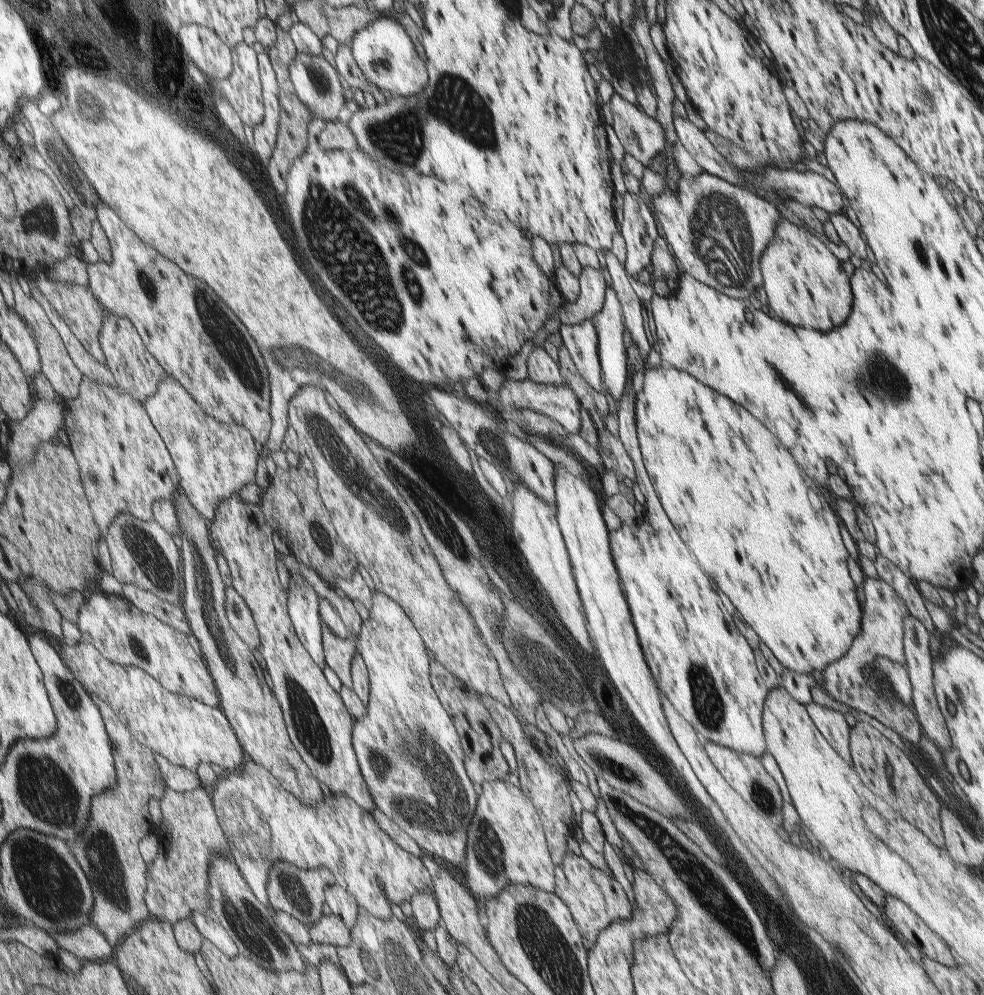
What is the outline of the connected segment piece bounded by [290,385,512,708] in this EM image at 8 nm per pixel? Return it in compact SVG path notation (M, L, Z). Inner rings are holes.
M306 385L306 388L303 388L290 402L290 422L298 430L304 451L313 461L320 503L323 503L330 513L342 543L356 556L358 564L364 566L364 570L370 574L375 590L387 594L404 609L420 636L424 638L425 646L430 654L450 674L464 680L476 692L490 694L492 698L500 700L504 706L510 708L512 702L502 686L504 680L497 658L486 645L473 614L446 581L443 566L430 548L416 515L410 510L400 492L396 490L389 475L382 472L382 468L378 466L376 458L366 446L366 442L362 440L358 429L354 428L352 422L346 420L345 413L338 412L336 408L330 406L326 396L328 396L326 391L319 386Z

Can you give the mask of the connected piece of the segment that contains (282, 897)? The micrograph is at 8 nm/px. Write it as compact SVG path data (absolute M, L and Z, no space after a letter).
M282 860L273 868L271 874L270 898L272 905L277 910L283 910L297 916L309 928L324 918L324 904L327 902L326 888L336 883L330 868L318 868L317 871L308 870Z

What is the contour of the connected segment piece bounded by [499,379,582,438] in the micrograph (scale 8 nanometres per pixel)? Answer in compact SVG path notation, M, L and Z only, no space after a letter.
M530 379L523 381L505 380L499 390L499 400L504 409L529 409L543 414L560 424L566 430L566 438L579 434L581 428L581 402L578 402L574 390L568 384L562 386L548 386L548 384L536 384Z

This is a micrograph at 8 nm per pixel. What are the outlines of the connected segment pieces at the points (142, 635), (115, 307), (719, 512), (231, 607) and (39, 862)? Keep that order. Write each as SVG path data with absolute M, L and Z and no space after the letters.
M92 593L89 601L80 608L80 618L77 626L81 633L81 640L94 644L104 656L111 661L122 666L137 666L146 669L146 672L157 677L158 680L170 689L174 694L188 696L194 700L205 701L210 706L220 706L220 696L217 680L213 676L211 668L208 668L206 660L202 654L196 652L194 644L190 642L190 635L174 628L174 625L166 624L160 617L144 612L134 604L133 600L128 600L126 595L109 595L108 593Z
M100 200L96 203L97 216L101 220L104 230L108 233L112 248L114 250L114 262L109 263L106 261L100 260L98 263L88 263L88 274L90 274L90 288L92 292L96 294L96 298L100 300L102 308L106 310L108 314L115 314L116 316L122 316L122 318L130 318L132 322L138 328L140 334L144 337L148 348L152 351L152 354L156 356L156 360L162 364L166 369L166 372L170 376L174 376L176 380L180 380L186 390L189 390L192 393L192 396L196 398L196 402L205 410L205 412L216 420L224 422L224 424L240 424L240 426L246 426L250 429L250 432L254 435L254 438L257 442L260 442L261 445L268 445L270 442L270 434L272 434L272 388L270 388L270 370L268 370L268 364L264 360L264 354L260 350L260 344L256 342L256 338L252 336L252 332L248 330L248 326L238 318L238 314L216 294L216 290L206 284L204 280L188 274L185 270L182 270L174 260L170 260L169 256L164 256L161 252L158 252L156 248L152 248L147 242L144 242L132 228L130 228L124 219L112 208L108 206L104 201Z
M663 364L662 366L658 366L658 368L647 368L643 374L641 374L641 378L643 379L643 383L646 384L646 388L642 388L642 392L636 393L636 430L638 434L638 442L640 444L640 452L642 454L642 458L644 460L644 466L647 470L648 476L650 480L652 480L652 484L654 486L654 490L656 490L656 494L660 497L662 508L666 510L666 514L670 516L670 520L674 520L674 524L678 526L677 531L681 534L682 540L685 541L686 545L689 545L690 550L694 552L694 556L698 557L698 562L702 565L702 568L705 568L706 572L709 573L711 577L717 582L718 588L722 589L722 592L726 593L726 596L730 597L730 600L734 600L734 604L737 606L738 612L742 614L742 618L750 626L752 626L752 630L758 634L760 640L770 648L773 652L774 656L779 660L784 668L788 668L788 670L792 670L792 672L798 672L798 674L802 674L802 676L812 675L814 670L818 670L823 672L829 664L836 663L837 660L844 659L846 655L849 654L849 651L852 650L850 644L853 644L858 635L861 634L861 626L860 626L860 604L858 604L858 598L856 598L856 586L854 586L854 582L852 582L852 578L850 578L850 574L848 574L848 568L846 568L846 560L848 560L848 552L846 552L846 548L844 548L844 544L842 544L842 538L840 538L840 530L838 530L838 518L836 518L836 514L834 514L834 510L830 510L828 508L828 504L826 504L826 500L824 500L824 496L822 496L822 492L818 492L818 500L822 502L820 504L820 510L818 508L814 508L814 500L812 500L812 496L810 496L810 492L814 490L816 492L816 484L804 474L805 470L802 470L796 462L794 462L794 458L792 458L792 454L780 444L780 440L770 432L771 429L766 428L766 426L762 426L756 417L749 410L742 408L742 405L736 404L735 401L730 400L730 397L726 398L726 396L722 396L722 393L718 394L716 390L710 388L709 385L702 384L702 381L699 381L697 377L690 376L690 373L686 371L682 372L682 370L678 370L677 368L672 368L672 366L666 366Z
M234 584L228 588L226 609L229 611L229 619L234 630L238 632L238 636L253 649L260 649L262 646L261 630L258 628L248 602L244 600L244 596L238 592Z
M20 828L1 847L6 907L46 932L76 932L91 923L97 903L94 887L74 850L54 836Z

